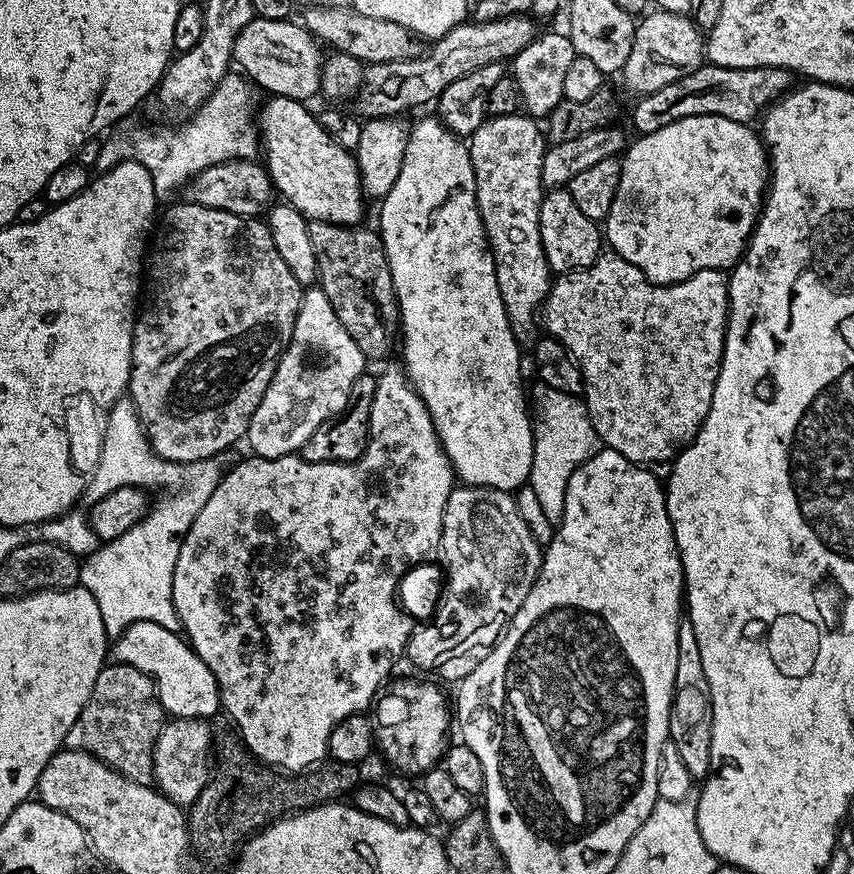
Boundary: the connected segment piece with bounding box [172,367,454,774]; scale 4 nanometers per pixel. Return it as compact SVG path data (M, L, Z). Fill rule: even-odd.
M399 367L388 368L384 373L379 373L376 376L374 402L370 402L368 445L358 460L351 460L348 464L315 464L304 459L303 455L300 454L283 456L282 458L262 458L255 454L249 455L249 457L249 460L244 460L241 464L236 464L233 468L229 467L225 471L218 482L218 486L214 490L214 494L210 494L210 499L206 501L206 506L202 506L202 511L199 512L198 518L194 518L190 530L186 530L184 541L182 542L182 550L178 550L178 562L174 562L174 594L172 595L174 598L174 610L180 619L180 627L183 635L186 637L188 643L192 645L192 649L198 654L198 658L202 658L202 662L210 668L210 674L216 679L216 685L220 691L220 706L223 715L226 714L232 719L233 725L231 724L231 727L234 729L240 743L244 745L251 756L256 757L259 763L273 770L279 770L284 774L299 774L311 769L313 766L319 765L328 756L330 730L334 730L334 726L338 726L338 722L342 722L342 718L350 718L351 716L367 713L373 707L378 693L383 689L389 677L393 675L391 672L392 667L396 664L396 659L399 656L403 657L405 655L408 639L410 639L414 631L414 620L398 603L397 592L399 590L400 579L411 568L425 563L427 556L424 555L427 552L433 552L433 554L439 553L440 539L442 538L442 514L446 510L446 498L450 498L454 487L454 473L452 471L452 464L448 460L444 448L440 445L436 427L430 418L430 410L426 410L422 398L412 388L412 383L408 381L407 376L404 375Z

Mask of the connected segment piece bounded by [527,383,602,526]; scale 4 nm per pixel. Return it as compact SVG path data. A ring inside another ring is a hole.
M537 383L535 387L534 462L530 466L527 487L534 490L546 518L550 518L552 525L556 526L566 510L566 482L570 482L570 474L600 451L602 445L598 430L594 430L594 422L580 396L554 390L542 383Z

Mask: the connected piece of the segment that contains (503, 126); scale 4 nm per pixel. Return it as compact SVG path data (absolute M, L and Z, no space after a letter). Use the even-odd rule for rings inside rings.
M527 114L488 116L474 130L468 144L476 171L476 201L492 247L498 290L502 290L506 318L522 346L531 345L537 335L538 313L554 279L540 241L540 204L546 191L542 180L546 136L541 125L539 128L536 124L539 123Z

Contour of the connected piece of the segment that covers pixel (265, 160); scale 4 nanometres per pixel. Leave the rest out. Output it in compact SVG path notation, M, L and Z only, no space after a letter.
M272 96L258 112L258 135L262 141L262 163L272 179L273 189L280 192L287 203L294 205L309 220L321 220L331 224L359 225L364 216L364 181L356 165L355 155L343 148L336 139L321 126L317 113L311 112L301 101L285 96Z

